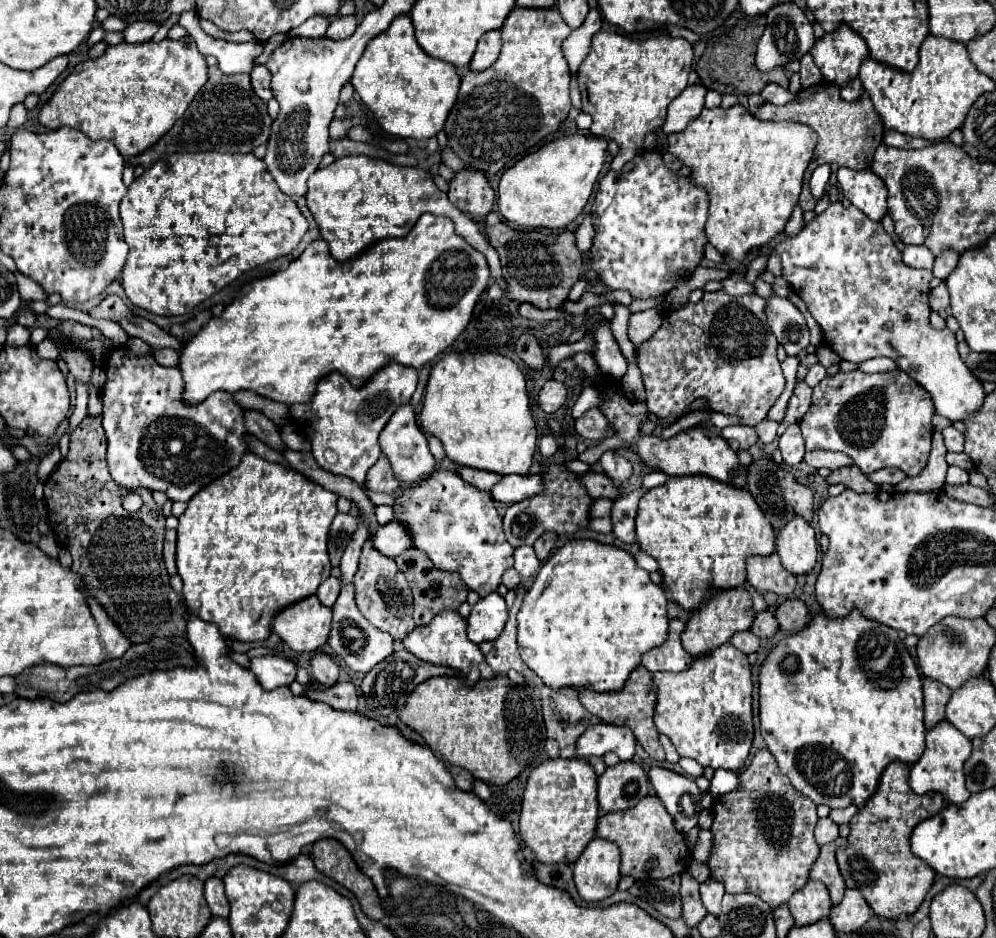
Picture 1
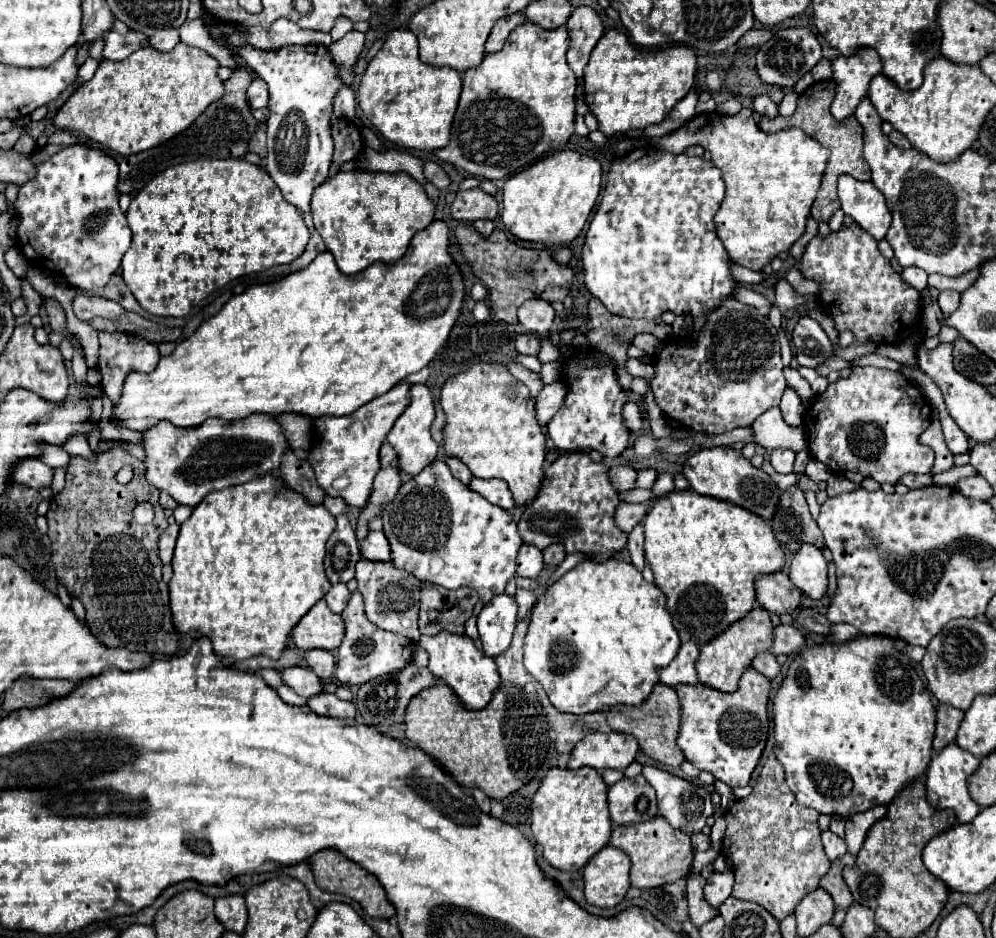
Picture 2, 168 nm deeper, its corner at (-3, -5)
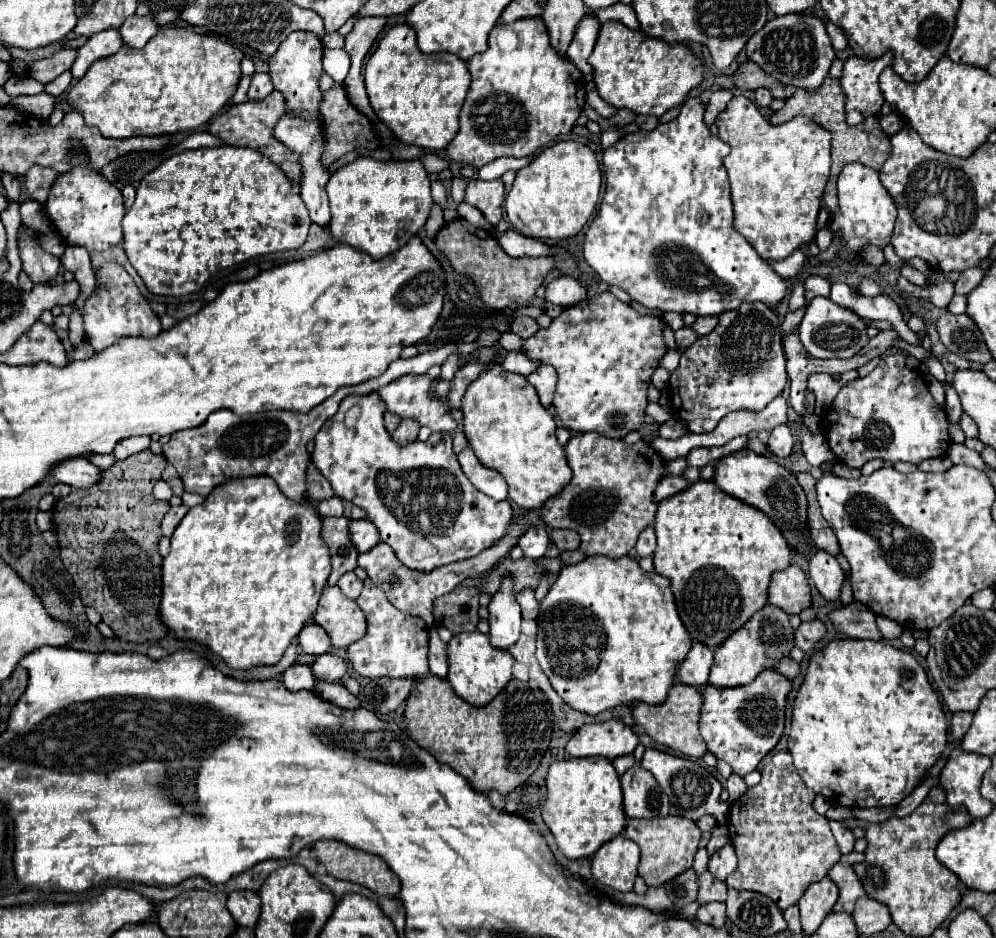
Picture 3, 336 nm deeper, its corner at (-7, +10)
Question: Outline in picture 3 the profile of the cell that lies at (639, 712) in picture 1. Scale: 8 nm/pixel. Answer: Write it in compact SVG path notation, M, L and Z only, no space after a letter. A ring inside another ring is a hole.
M674 683L670 687L668 699L660 705L648 705L648 703L634 703L632 705L632 719L634 725L642 727L654 741L660 745L666 745L670 749L676 749L688 757L700 757L706 751L706 745L698 733L698 717L700 717L700 705L702 705L702 693L698 687L688 687L684 683Z

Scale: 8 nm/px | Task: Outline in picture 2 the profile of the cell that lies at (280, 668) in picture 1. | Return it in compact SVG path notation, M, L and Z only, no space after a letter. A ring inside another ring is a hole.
M292 666L288 670L284 670L284 682L296 690L296 694L304 696L304 698L312 698L324 692L322 688L322 678L318 678L310 668L300 668L300 666Z

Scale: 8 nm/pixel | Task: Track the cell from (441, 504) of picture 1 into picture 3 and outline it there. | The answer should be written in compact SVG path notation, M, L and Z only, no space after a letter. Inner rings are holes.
M376 391L366 395L348 395L340 403L338 413L330 417L314 437L316 445L312 451L312 463L330 481L334 493L340 499L362 507L368 513L366 517L378 527L382 541L388 543L394 549L396 557L410 569L430 571L440 565L470 559L502 541L512 525L516 511L510 501L496 501L480 493L468 481L460 469L456 455L452 453L450 433L432 433L424 443L418 441L406 447L398 447L384 429L384 411L386 405ZM352 405L360 405L360 417L354 429L346 429L344 415Z

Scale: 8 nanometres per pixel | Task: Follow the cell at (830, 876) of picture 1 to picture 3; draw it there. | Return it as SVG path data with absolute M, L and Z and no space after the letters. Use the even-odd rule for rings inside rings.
M846 853L840 857L840 861L828 871L828 877L838 885L840 889L840 897L834 905L834 911L844 911L844 913L852 913L854 911L854 903L856 899L860 899L862 895L866 895L862 883L858 881L852 865L862 861L864 855L862 853Z

